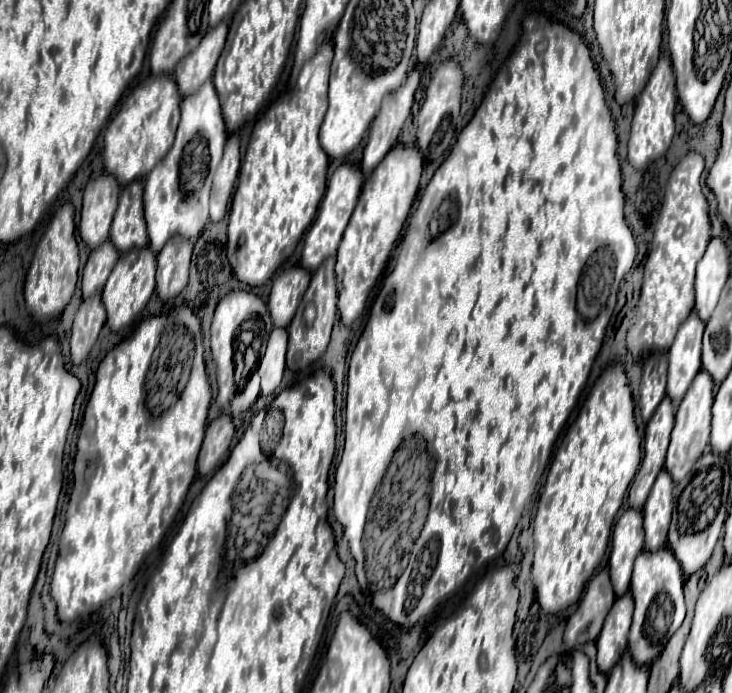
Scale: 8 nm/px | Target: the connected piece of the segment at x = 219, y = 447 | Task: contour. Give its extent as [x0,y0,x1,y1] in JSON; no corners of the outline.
[197,412,235,476]

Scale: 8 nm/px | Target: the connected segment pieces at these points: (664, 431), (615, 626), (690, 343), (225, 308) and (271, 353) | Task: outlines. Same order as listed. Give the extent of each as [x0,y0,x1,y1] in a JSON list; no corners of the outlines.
[[629,396,675,508],[597,592,633,672],[667,310,705,404],[211,290,271,412],[259,328,287,396]]

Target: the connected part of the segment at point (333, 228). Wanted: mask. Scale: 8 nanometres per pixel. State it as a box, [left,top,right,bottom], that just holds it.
[301,162,363,270]

